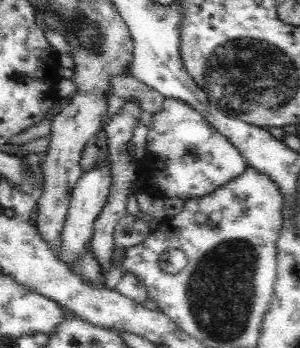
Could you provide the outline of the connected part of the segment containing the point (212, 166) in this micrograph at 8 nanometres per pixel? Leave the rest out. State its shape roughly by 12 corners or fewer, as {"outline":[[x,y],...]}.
{"outline":[[166,99],[145,164],[163,196],[203,197],[247,168],[185,101]]}

